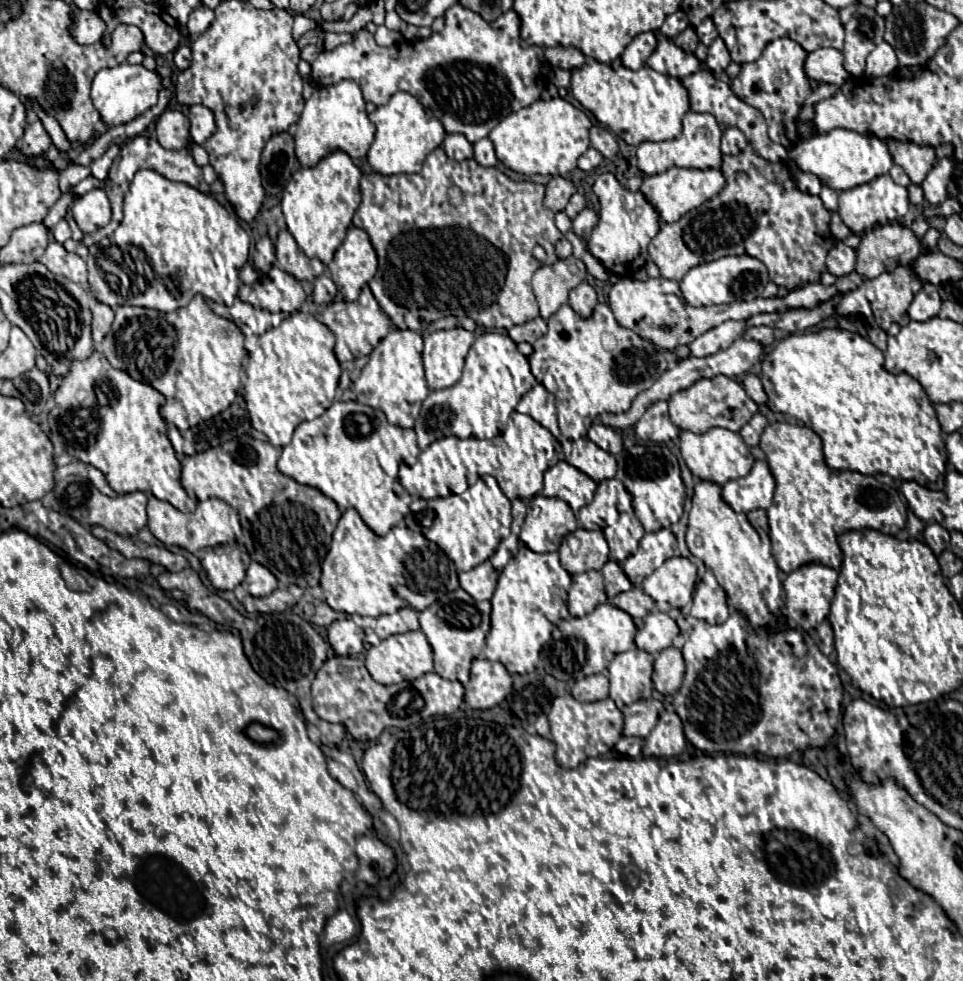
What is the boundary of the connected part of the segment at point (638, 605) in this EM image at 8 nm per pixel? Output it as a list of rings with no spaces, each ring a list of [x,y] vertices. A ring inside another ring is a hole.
[[[633,587],[631,591],[625,591],[625,593],[619,593],[615,597],[609,599],[611,605],[623,609],[625,613],[629,613],[631,617],[645,617],[647,613],[655,611],[655,601],[643,593],[641,587]]]

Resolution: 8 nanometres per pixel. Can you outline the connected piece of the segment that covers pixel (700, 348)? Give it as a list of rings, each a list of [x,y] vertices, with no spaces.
[[[725,321],[719,327],[713,327],[711,331],[707,331],[705,335],[697,337],[689,349],[691,355],[695,357],[705,357],[717,351],[727,349],[735,339],[739,339],[745,331],[745,321]]]

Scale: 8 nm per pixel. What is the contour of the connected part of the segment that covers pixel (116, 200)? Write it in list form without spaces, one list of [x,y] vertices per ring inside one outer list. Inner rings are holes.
[[[139,135],[139,137],[131,139],[129,143],[125,143],[125,145],[121,147],[119,157],[113,159],[113,165],[111,165],[111,169],[109,169],[109,177],[105,179],[105,193],[107,193],[107,197],[109,197],[109,201],[111,201],[111,207],[113,207],[113,219],[111,219],[113,223],[119,223],[119,221],[123,219],[123,195],[127,193],[129,183],[133,181],[133,175],[137,173],[137,169],[153,169],[153,171],[157,171],[159,175],[163,175],[165,179],[169,179],[169,181],[187,183],[187,185],[195,187],[195,189],[201,191],[201,193],[209,193],[209,185],[203,181],[201,169],[193,163],[193,157],[191,157],[191,153],[189,153],[187,149],[171,153],[171,151],[165,151],[165,149],[159,145],[157,139],[153,139],[153,137],[141,137],[141,135]]]

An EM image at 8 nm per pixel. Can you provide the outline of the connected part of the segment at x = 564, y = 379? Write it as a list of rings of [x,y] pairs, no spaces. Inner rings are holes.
[[[599,303],[591,317],[579,317],[569,305],[563,305],[553,317],[547,319],[547,333],[533,343],[533,353],[528,357],[531,373],[539,383],[543,383],[557,399],[559,429],[565,439],[579,439],[587,435],[593,419],[603,413],[625,413],[631,401],[657,381],[667,369],[663,353],[651,343],[641,339],[631,329],[617,325],[609,305]]]

